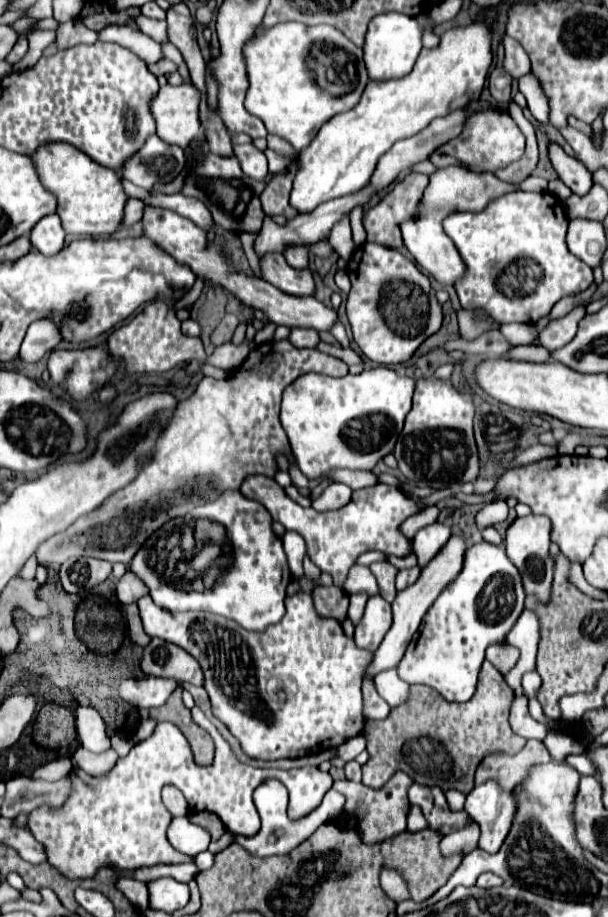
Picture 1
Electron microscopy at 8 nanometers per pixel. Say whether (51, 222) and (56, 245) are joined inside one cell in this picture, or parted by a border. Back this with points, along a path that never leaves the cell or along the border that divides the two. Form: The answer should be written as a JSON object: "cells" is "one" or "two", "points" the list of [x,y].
{"cells":"one","points":[[58,235]]}

